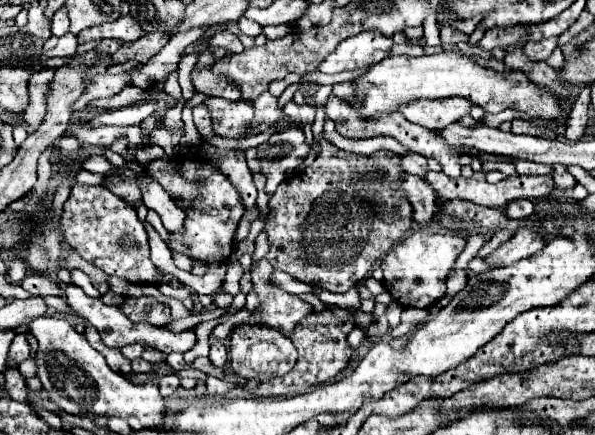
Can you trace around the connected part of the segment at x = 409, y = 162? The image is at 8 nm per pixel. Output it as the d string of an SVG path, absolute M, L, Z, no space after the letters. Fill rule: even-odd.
M412 151L400 155L400 165L402 165L402 171L418 175L418 177L426 175L426 171L428 171L426 159L422 155L418 155L418 153L412 153Z

